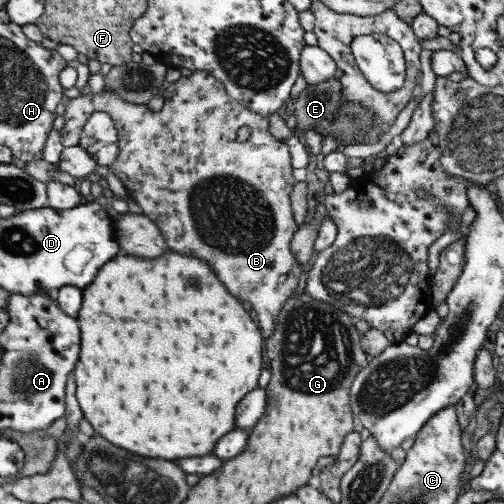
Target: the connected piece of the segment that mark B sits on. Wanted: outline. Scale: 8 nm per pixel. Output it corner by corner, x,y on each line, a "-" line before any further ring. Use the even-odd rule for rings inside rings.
195,70
192,71
190,76
179,77
176,81
168,84
163,99
163,107
159,112
151,112
143,104
131,104
123,101
123,99
121,99
119,95
115,95
113,91
102,91
100,93
90,92
86,95
72,93
69,95
69,100
65,105
65,114
63,114
65,125
63,129
59,131
62,144
64,148
77,145
80,140
80,130
89,119
89,116
93,112
105,112
113,122
118,139
117,158
113,160
114,164
107,166
110,171
109,174
115,175
115,177
121,181
121,184
127,192
127,196
141,208
141,214
155,223
157,229
161,231
165,243
173,252
177,252
177,254
181,254
181,256
193,256
193,258
199,258
199,260
207,262
209,268
213,268
217,280
221,280
221,284
227,288
227,292
229,292
231,296
235,296
235,298
241,300
241,302
249,302
251,308
255,310
258,316
257,324
259,324
259,326
257,326
257,328
259,328
261,338
267,338
271,335
275,319
279,314
279,310
281,310
282,304
285,304
285,300
294,294
293,290
295,290
297,282
299,282
299,276
301,276
301,272
304,272
303,266
299,265
299,261
295,259
295,256
290,250
292,234
299,226
295,224
290,208
289,194
293,189
295,181
292,178
288,147
283,140
276,140
273,136
268,134
267,118
262,118
250,112
249,109
242,108
238,103
235,103
235,100
231,100
224,91
221,82
213,78
213,76
209,76
209,72
-
242,126
248,127
249,138
247,138
245,142
236,142
236,132
238,128

